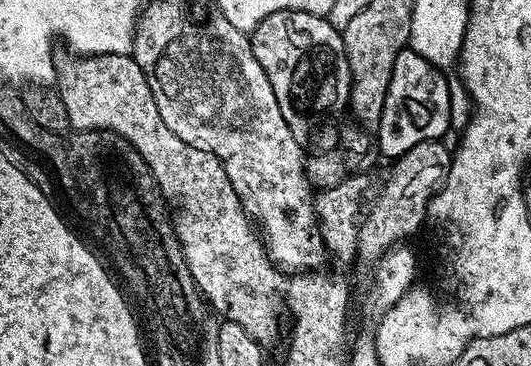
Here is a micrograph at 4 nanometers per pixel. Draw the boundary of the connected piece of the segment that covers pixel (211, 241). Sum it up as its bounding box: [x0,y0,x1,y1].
[55,53,283,343]

